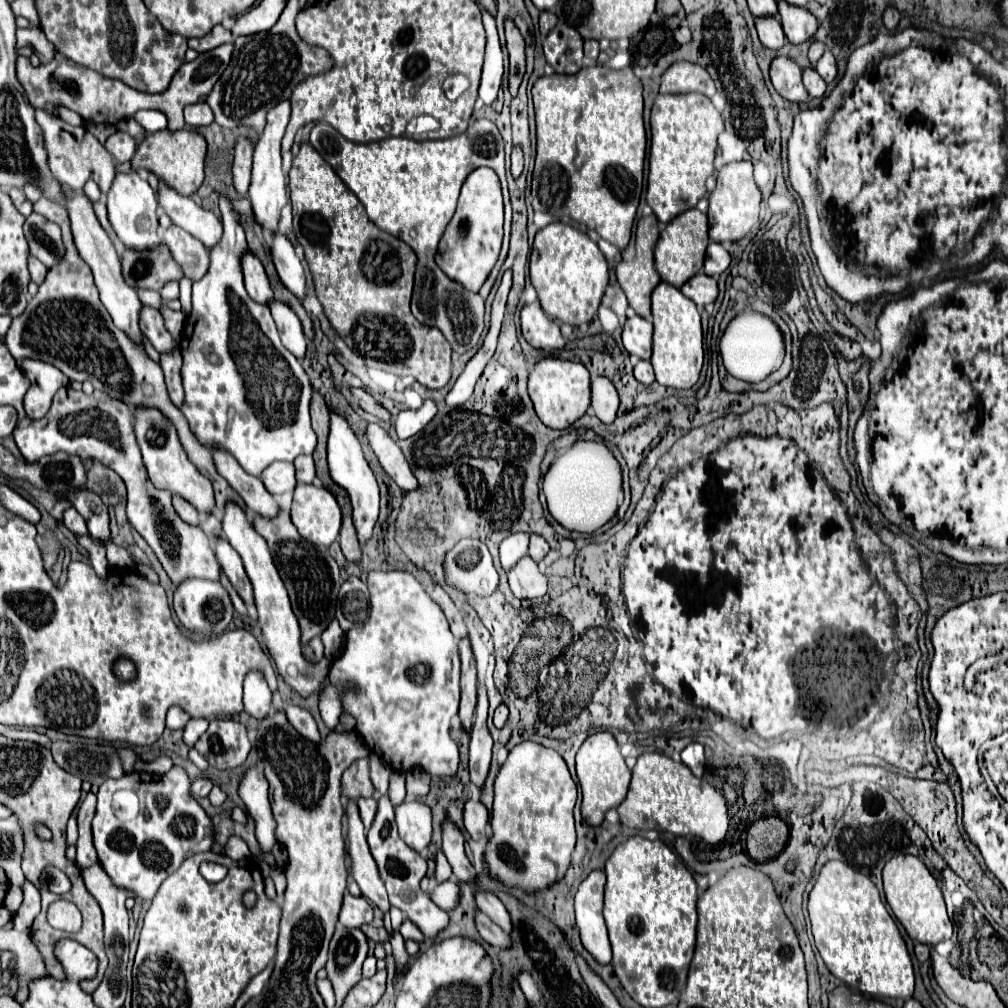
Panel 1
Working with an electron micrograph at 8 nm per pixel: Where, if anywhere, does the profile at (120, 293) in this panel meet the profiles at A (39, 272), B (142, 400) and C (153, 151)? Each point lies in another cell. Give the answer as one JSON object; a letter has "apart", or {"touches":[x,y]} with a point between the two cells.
{"A":"apart","B":{"touches":[100,299]},"C":"apart"}

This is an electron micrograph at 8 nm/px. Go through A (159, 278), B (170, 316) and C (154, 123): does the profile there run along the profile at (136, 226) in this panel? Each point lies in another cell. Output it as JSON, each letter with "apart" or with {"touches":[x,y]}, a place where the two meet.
{"A":{"touches":[140,250]},"B":"apart","C":"apart"}

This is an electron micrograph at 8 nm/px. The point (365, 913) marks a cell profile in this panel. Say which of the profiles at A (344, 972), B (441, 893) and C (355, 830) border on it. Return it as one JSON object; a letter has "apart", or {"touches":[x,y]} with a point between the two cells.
{"A":{"touches":[348,927]},"B":"apart","C":{"touches":[368,900]}}

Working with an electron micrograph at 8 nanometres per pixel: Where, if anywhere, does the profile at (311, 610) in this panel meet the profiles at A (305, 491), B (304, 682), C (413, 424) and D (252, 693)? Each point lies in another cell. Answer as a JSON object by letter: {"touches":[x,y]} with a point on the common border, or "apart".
{"A":{"touches":[303,536]},"B":{"touches":[280,576]},"C":"apart","D":"apart"}

